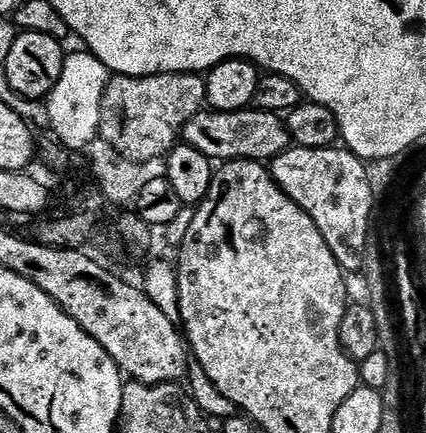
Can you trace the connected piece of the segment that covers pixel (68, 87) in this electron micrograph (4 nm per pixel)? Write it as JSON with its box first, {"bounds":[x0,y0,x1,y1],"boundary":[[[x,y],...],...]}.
{"bounds":[45,49,110,153],"boundary":[[[79,49],[77,53],[66,54],[59,83],[45,102],[49,111],[50,132],[70,152],[81,153],[100,136],[102,111],[110,76],[109,69],[93,53]]]}

